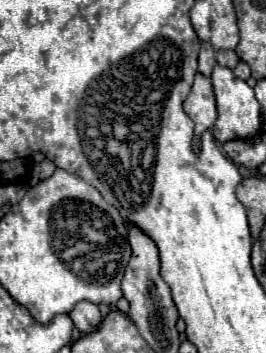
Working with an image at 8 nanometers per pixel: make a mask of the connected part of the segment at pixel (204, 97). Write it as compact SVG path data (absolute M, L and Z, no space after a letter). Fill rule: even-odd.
M196 74L196 80L192 84L192 90L188 94L188 98L184 100L184 112L194 120L194 130L196 130L196 138L194 138L194 150L196 154L200 152L200 134L204 130L210 130L218 118L216 114L216 100L214 100L214 92L212 92L212 84L210 78Z

